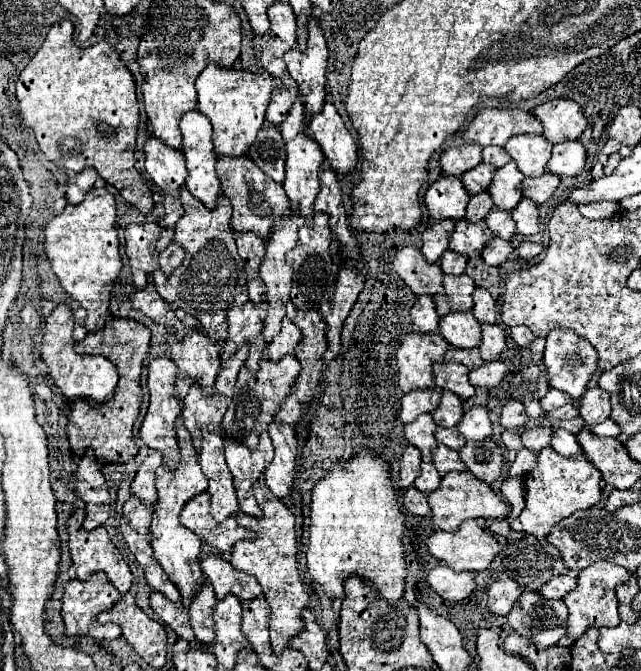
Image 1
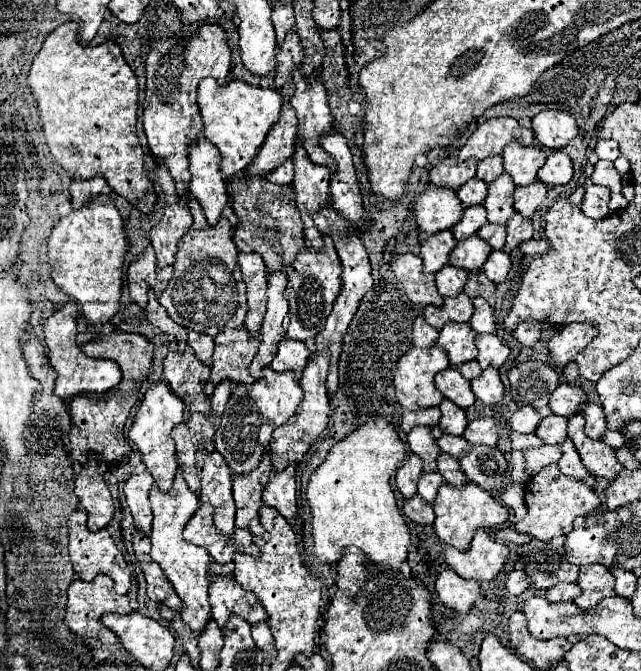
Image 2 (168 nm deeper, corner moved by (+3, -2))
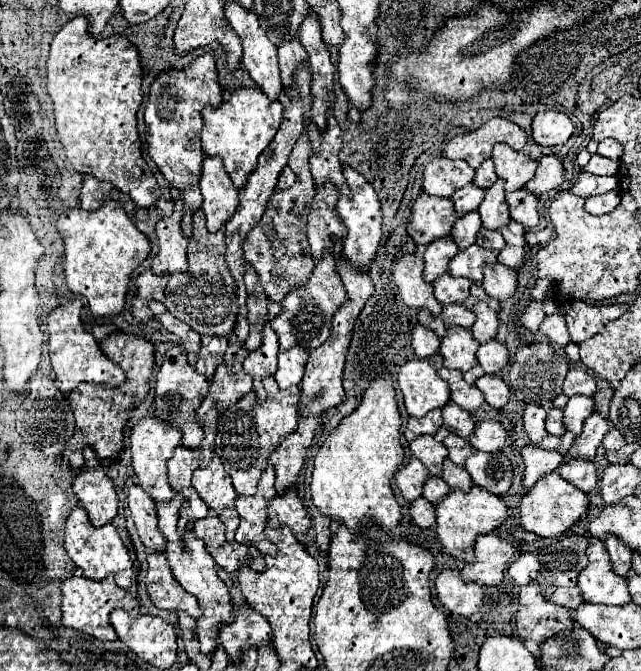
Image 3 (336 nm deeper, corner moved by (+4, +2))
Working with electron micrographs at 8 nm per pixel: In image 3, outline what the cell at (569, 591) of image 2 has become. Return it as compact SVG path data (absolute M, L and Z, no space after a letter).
M558 587L558 589L550 595L550 601L556 603L556 605L574 609L574 607L578 607L584 599L582 599L578 587L572 587L572 589L568 589L568 587Z

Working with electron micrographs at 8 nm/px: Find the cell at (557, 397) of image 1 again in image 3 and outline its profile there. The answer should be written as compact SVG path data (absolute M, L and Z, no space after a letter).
M572 367L564 379L564 385L562 385L562 393L566 397L572 397L572 395L588 395L592 397L596 391L596 379L580 369L580 367Z

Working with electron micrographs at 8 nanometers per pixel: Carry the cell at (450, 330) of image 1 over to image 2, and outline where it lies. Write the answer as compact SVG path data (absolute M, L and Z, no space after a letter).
M447 323L437 339L437 345L447 351L451 365L461 365L467 361L473 361L477 357L475 347L475 333L469 325L459 323Z

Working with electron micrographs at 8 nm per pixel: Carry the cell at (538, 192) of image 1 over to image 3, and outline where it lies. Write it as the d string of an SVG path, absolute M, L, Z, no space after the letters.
M518 189L514 193L506 193L506 201L510 205L510 217L522 223L526 229L538 225L538 197L526 189Z

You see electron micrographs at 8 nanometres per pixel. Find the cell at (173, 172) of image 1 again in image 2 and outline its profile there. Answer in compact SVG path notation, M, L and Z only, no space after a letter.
M159 163L157 173L159 183L165 187L165 213L161 221L151 229L151 245L157 255L157 267L165 267L175 263L179 241L191 229L193 219L187 209L187 197L177 197L175 181L163 163Z

